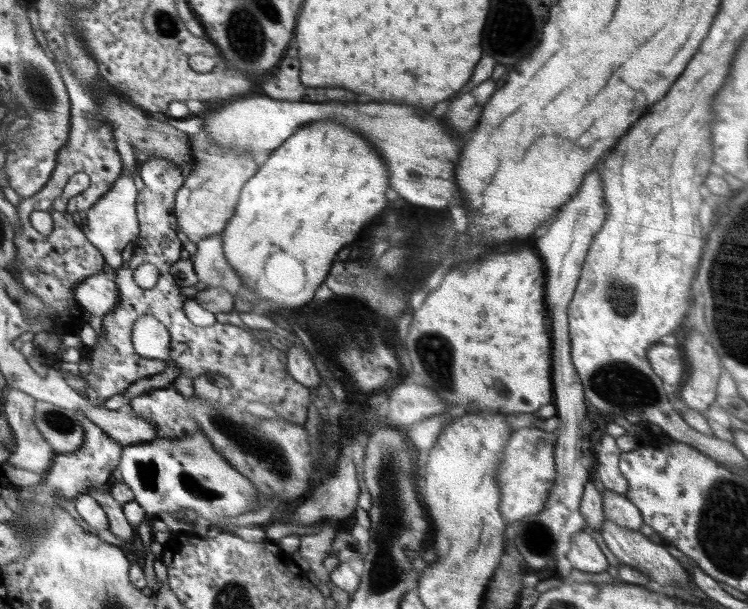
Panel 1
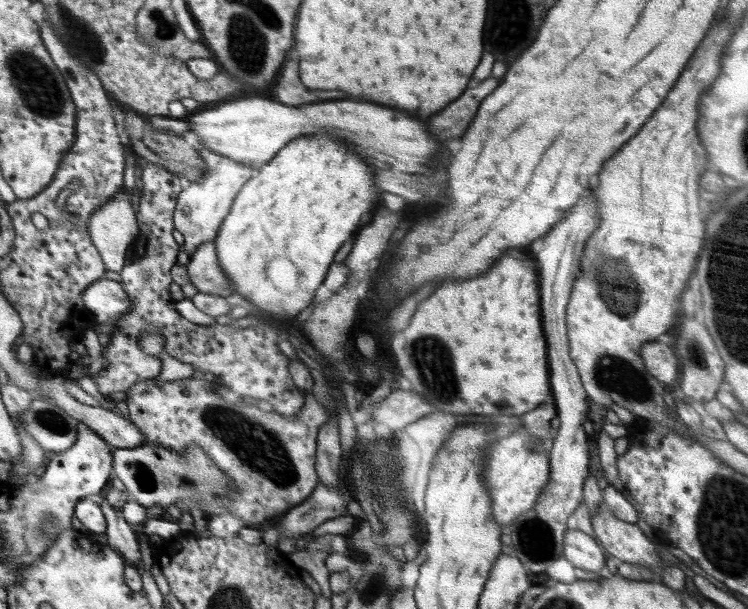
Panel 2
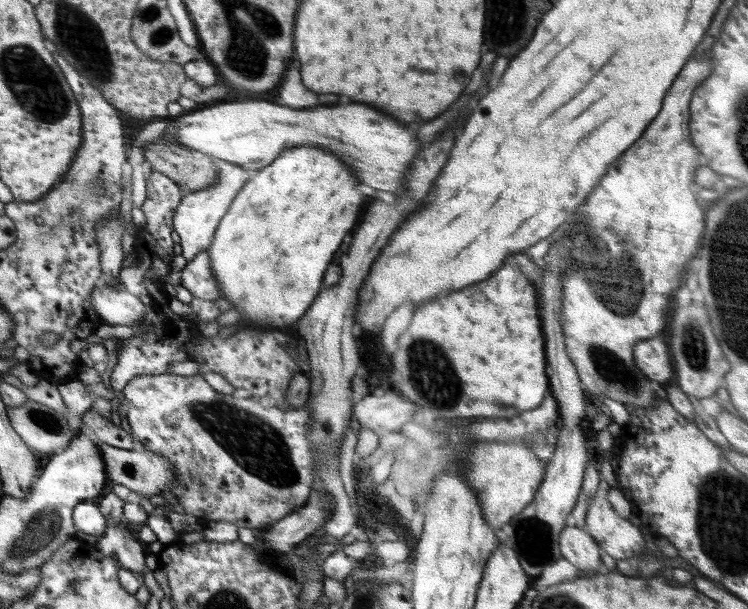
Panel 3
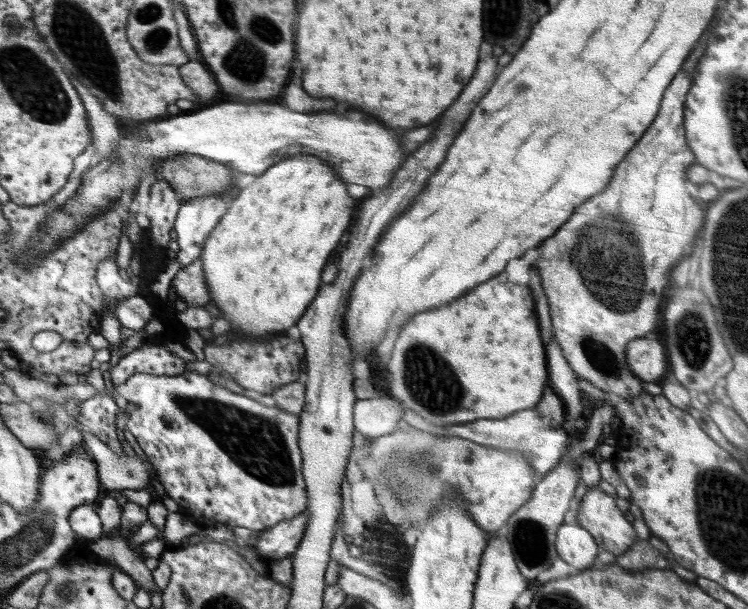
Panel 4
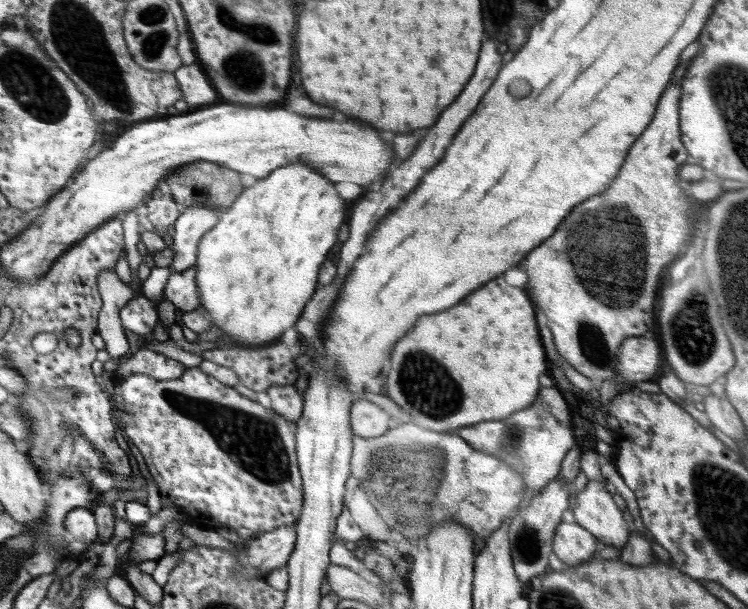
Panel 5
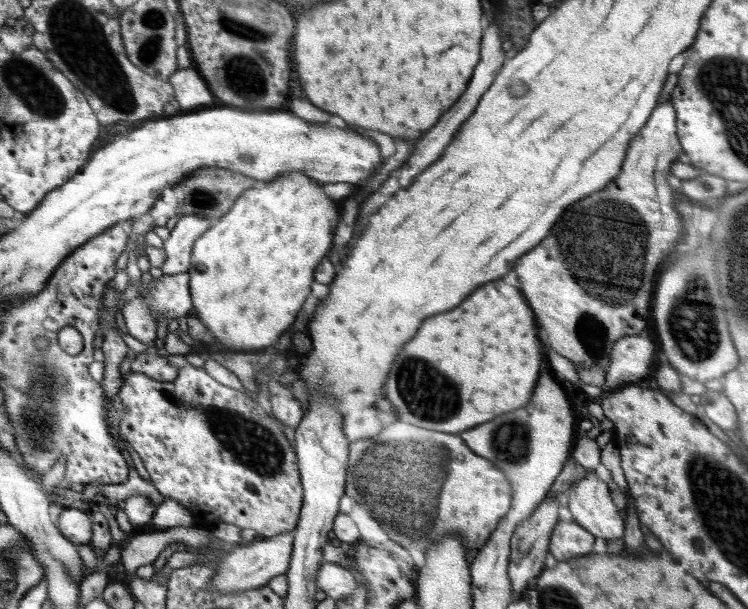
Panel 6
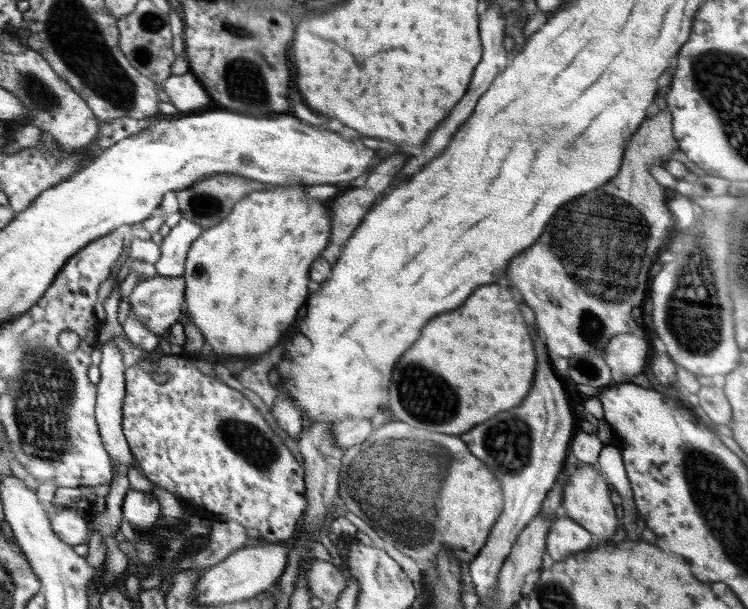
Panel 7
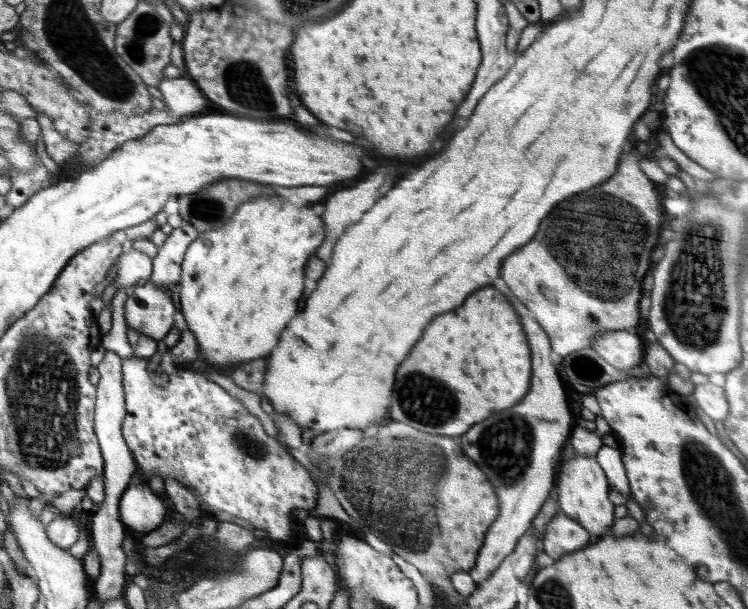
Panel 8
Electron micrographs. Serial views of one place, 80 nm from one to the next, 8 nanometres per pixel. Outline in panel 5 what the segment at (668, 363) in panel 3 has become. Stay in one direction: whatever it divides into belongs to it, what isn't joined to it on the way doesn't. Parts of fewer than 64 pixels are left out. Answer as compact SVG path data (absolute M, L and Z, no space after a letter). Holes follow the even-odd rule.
M634 336L621 342L618 351L618 364L615 368L617 380L654 380L661 374L664 358L660 341L654 336Z

